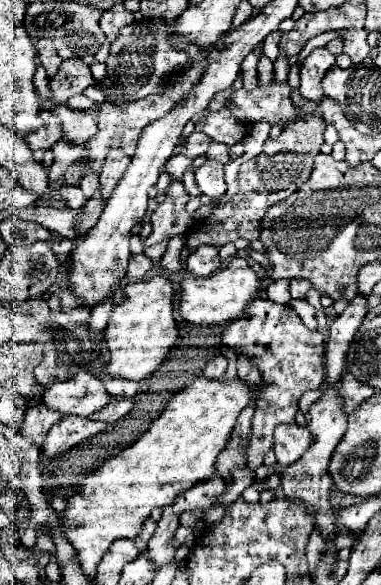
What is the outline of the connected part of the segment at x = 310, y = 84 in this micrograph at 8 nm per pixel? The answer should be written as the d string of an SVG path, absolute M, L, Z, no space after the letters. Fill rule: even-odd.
M326 47L314 49L302 63L300 69L300 97L306 101L320 103L326 95L322 91L322 79L328 73L328 69L334 67L334 55Z

